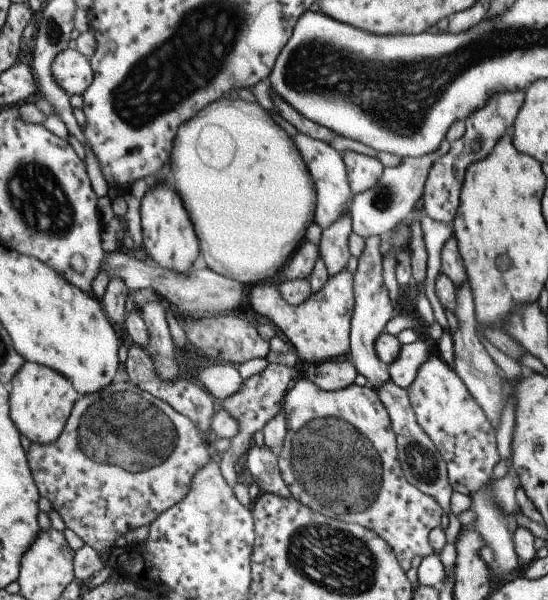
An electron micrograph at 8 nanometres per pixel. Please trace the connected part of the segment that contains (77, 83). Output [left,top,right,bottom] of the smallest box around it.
[49,49,92,94]

